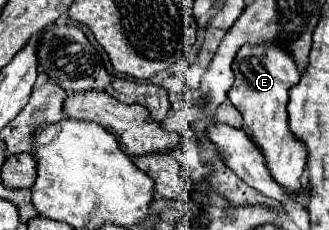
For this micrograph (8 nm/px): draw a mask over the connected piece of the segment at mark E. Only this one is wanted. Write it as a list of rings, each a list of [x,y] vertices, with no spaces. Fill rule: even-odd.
[[[281,43],[243,45],[233,61],[233,73],[235,83],[229,89],[229,101],[241,111],[243,127],[263,151],[273,179],[285,189],[297,191],[301,187],[299,179],[307,163],[307,147],[303,147],[303,143],[291,135],[291,127],[287,127],[289,87],[301,77],[297,63]]]

